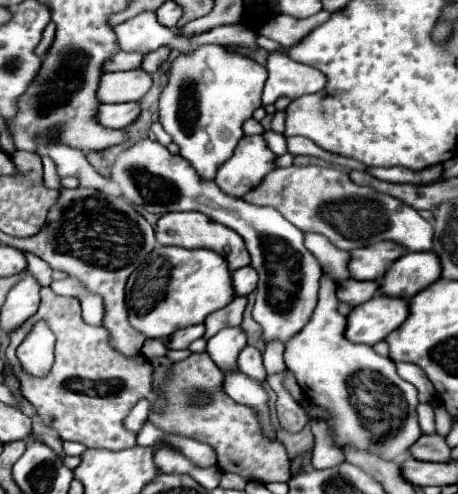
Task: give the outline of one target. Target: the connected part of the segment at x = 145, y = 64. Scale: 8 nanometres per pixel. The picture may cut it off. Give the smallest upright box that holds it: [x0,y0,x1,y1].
[141,48,171,74]

